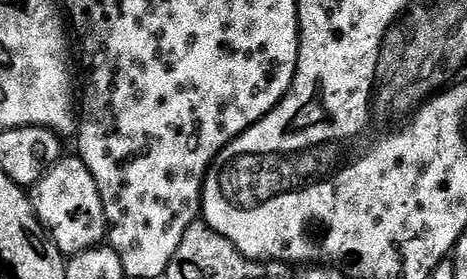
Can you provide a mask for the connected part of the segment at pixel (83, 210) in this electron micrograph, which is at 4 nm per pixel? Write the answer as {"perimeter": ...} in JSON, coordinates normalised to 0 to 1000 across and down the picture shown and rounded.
{"perimeter":[[[167,559],[128,566],[71,670],[62,706],[86,806],[137,918],[195,896],[231,849],[229,763],[221,742],[212,663],[208,645],[199,645],[176,566]]]}

